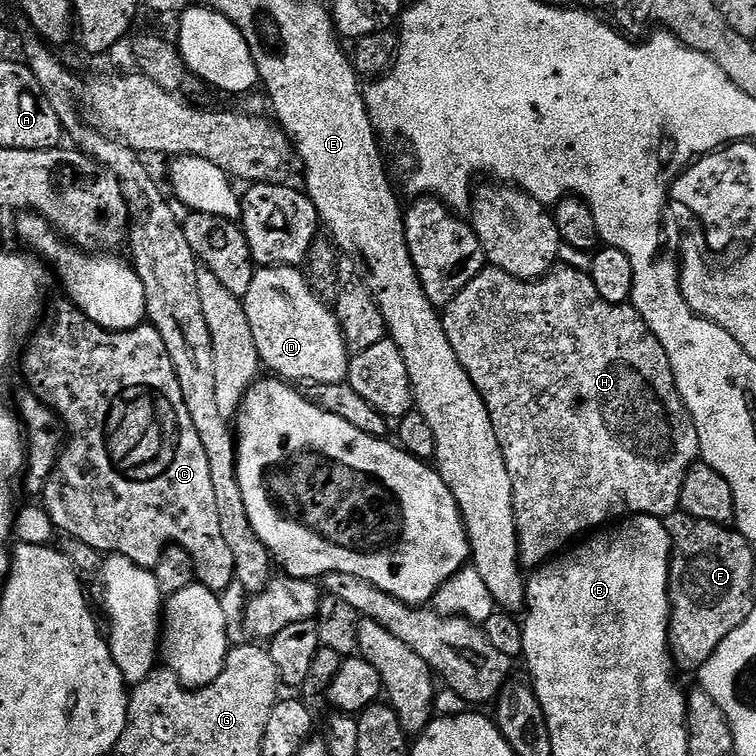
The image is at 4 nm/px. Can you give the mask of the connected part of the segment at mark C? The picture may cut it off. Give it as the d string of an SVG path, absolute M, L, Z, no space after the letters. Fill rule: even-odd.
M65 302L60 304L52 312L52 321L49 324L41 323L38 331L27 341L28 349L23 349L22 360L24 356L24 380L27 387L37 396L47 408L53 408L57 416L64 421L66 429L67 443L63 445L60 453L60 459L57 460L54 470L50 474L50 478L44 484L44 491L42 493L42 506L48 512L48 517L52 520L53 529L59 530L64 536L73 536L78 538L78 542L86 542L86 546L94 546L94 550L98 550L101 554L115 554L117 556L125 556L130 558L130 562L134 562L138 566L147 568L149 570L155 569L159 562L160 553L164 551L169 545L176 545L186 550L193 559L193 566L196 567L196 580L201 584L205 584L211 592L221 594L227 590L227 587L236 579L236 567L234 566L234 554L230 554L230 545L227 544L225 536L222 534L222 525L218 523L218 501L214 499L214 482L210 479L210 462L206 462L206 449L202 446L202 441L198 438L198 430L194 430L194 422L190 422L190 414L186 410L186 398L182 398L182 386L178 386L178 374L174 370L174 362L170 362L170 350L166 350L166 342L162 342L162 334L158 334L158 330L150 323L139 324L137 328L131 328L125 332L108 332L102 326L98 326L90 318L86 318L86 314L80 311L75 304Z

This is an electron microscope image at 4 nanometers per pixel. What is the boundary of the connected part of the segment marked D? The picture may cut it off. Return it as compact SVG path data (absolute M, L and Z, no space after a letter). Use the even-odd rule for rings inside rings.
M260 266L242 298L261 365L288 382L345 383L350 353L335 311L317 296L296 266Z

